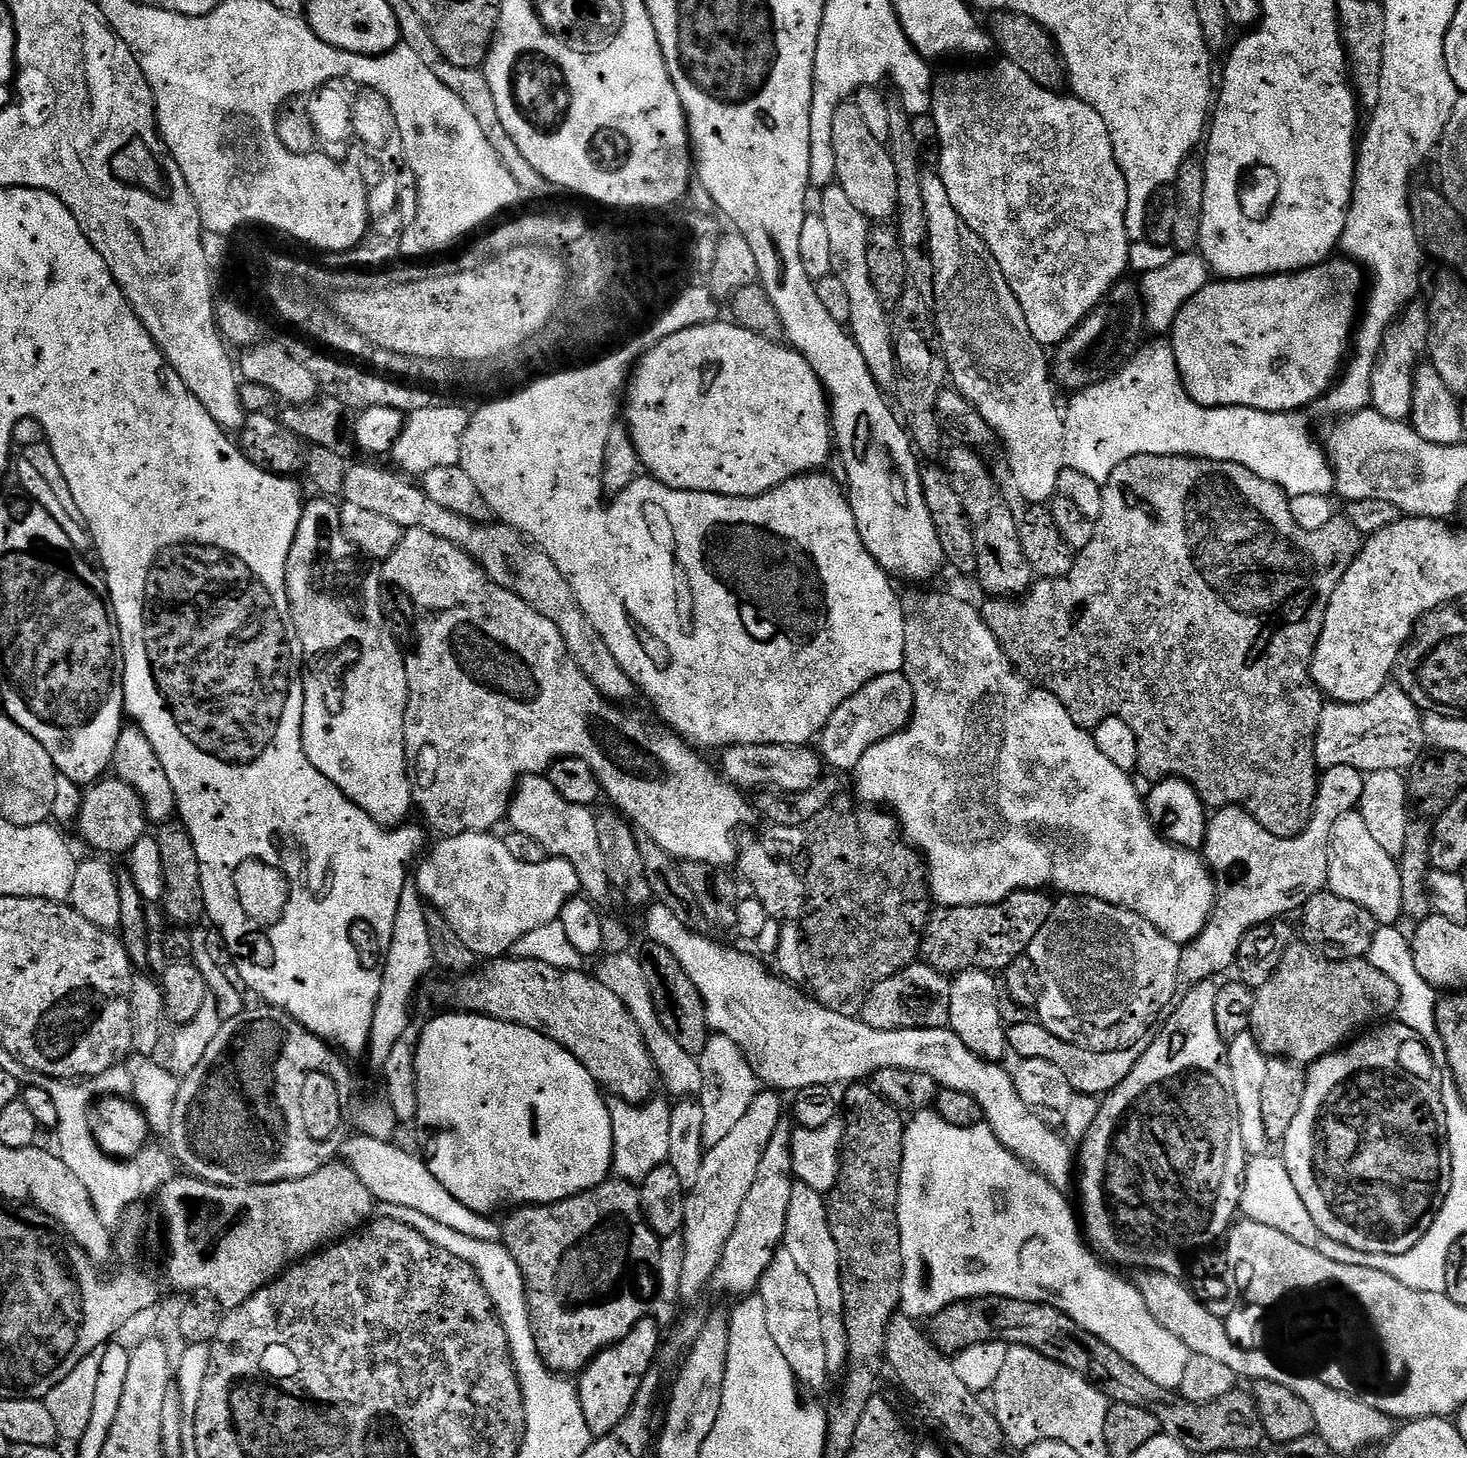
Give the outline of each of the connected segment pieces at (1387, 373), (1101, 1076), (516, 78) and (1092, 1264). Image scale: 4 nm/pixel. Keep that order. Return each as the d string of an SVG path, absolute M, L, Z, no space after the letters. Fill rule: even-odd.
M1413 302L1390 326L1372 375L1371 407L1382 414L1382 418L1404 422L1411 417L1416 369L1420 367L1422 357L1427 351L1428 308L1420 305L1420 302Z
M1029 1022L1027 1024L1014 1024L1007 1029L1007 1047L1012 1052L1017 1052L1020 1060L1041 1060L1042 1062L1054 1062L1058 1070L1062 1070L1062 1075L1066 1082L1070 1082L1073 1092L1090 1094L1101 1098L1115 1090L1134 1070L1138 1055L1135 1047L1120 1048L1117 1052L1095 1052L1082 1046L1074 1046L1046 1030L1039 1022Z
M527 49L518 54L508 71L509 100L512 100L516 113L525 124L536 124L536 133L548 138L550 134L559 135L560 126L566 126L566 110L574 103L574 93L560 88L564 66L547 52Z
M935 1110L915 1113L907 1121L904 1129L904 1161L900 1175L900 1201L898 1202L898 1226L902 1234L902 1254L907 1261L904 1265L903 1315L910 1320L920 1322L925 1318L935 1316L946 1306L956 1304L960 1300L974 1300L978 1296L1005 1296L1019 1300L1036 1300L1040 1304L1053 1304L1058 1310L1062 1310L1070 1318L1074 1318L1074 1322L1078 1322L1078 1326L1082 1326L1082 1330L1102 1338L1102 1342L1106 1342L1106 1346L1114 1346L1114 1350L1118 1350L1118 1354L1122 1354L1122 1358L1126 1358L1126 1362L1130 1362L1130 1366L1138 1366L1138 1370L1142 1370L1142 1374L1146 1374L1146 1378L1150 1378L1150 1382L1158 1382L1158 1386L1163 1388L1179 1389L1182 1374L1186 1370L1186 1362L1190 1355L1188 1347L1182 1342L1178 1342L1178 1338L1174 1338L1174 1334L1170 1334L1170 1330L1162 1327L1154 1318L1154 1314L1150 1314L1140 1289L1135 1283L1127 1284L1119 1276L1119 1274L1121 1275L1119 1271L1113 1270L1107 1263L1102 1262L1101 1257L1095 1251L1090 1250L1089 1245L1082 1239L1082 1228L1078 1223L1077 1213L1074 1211L1073 1205L1072 1208L1068 1205L1068 1200L1064 1196L1067 1195L1061 1189L1054 1187L1036 1169L1029 1168L1013 1152L1006 1150L1006 1146L1002 1146L1002 1142L998 1142L998 1138L987 1123L983 1122L974 1125L973 1128L960 1129L958 1126L948 1125ZM920 1263L924 1263L928 1267L928 1289L925 1292L924 1276L922 1273L916 1272L915 1266L912 1265Z

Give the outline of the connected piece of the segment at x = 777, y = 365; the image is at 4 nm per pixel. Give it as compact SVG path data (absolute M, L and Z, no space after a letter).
M717 322L694 326L690 330L670 334L662 338L662 342L658 342L653 348L647 349L636 361L630 373L630 379L627 381L628 398L626 394L626 403L622 408L625 416L623 419L638 450L643 471L651 479L683 492L709 492L715 496L737 496L738 498L761 496L779 488L787 480L793 480L795 476L816 474L823 469L820 467L827 462L828 455L833 455L834 452L830 405L820 379L814 374L814 370L810 370L810 362L806 362L802 354L798 354L792 347L785 346L783 343L767 340L750 330L740 328L735 322L727 323Z

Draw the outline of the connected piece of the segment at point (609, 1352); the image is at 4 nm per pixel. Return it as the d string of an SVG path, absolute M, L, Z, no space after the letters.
M645 1318L638 1322L614 1346L604 1348L585 1367L578 1376L578 1389L582 1406L582 1413L586 1418L586 1424L592 1431L593 1437L599 1438L610 1434L622 1418L634 1406L634 1398L642 1386L648 1372L653 1371L656 1360L656 1351L660 1348L660 1328L652 1321Z

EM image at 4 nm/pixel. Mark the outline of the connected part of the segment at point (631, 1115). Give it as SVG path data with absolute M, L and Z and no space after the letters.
M615 1098L608 1100L610 1122L614 1130L612 1170L619 1179L639 1182L646 1178L646 1174L650 1174L650 1170L667 1161L670 1154L672 1104L664 1100L653 1098L643 1104L628 1104Z

